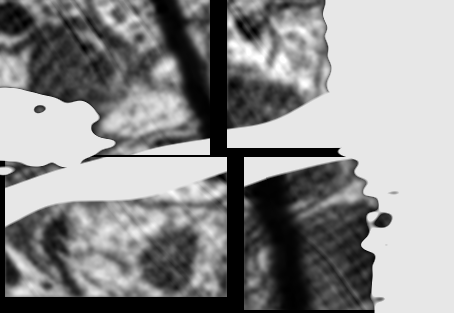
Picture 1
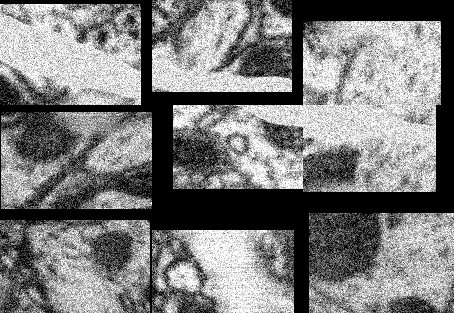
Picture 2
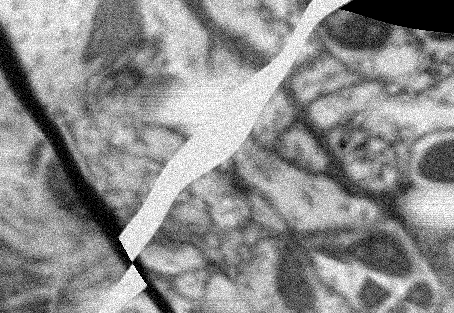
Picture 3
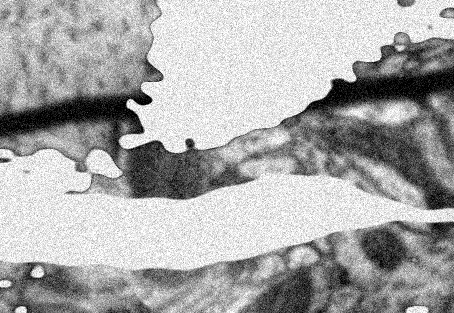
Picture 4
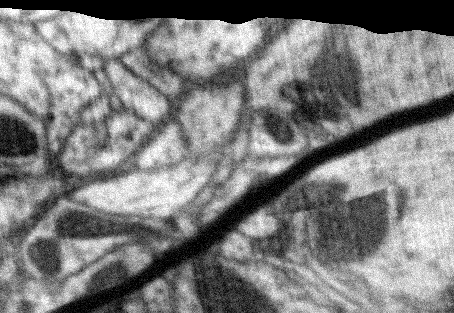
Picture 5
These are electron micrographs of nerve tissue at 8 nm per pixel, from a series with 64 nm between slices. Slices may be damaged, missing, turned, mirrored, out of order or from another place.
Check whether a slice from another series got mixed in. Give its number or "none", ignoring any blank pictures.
none

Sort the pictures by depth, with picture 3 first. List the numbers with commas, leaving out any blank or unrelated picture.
3, 5, 4, 2, 1

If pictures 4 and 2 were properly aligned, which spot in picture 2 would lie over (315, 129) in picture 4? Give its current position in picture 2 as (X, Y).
(211, 147)

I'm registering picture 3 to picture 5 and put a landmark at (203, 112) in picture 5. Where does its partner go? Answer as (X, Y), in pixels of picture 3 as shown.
(267, 117)

